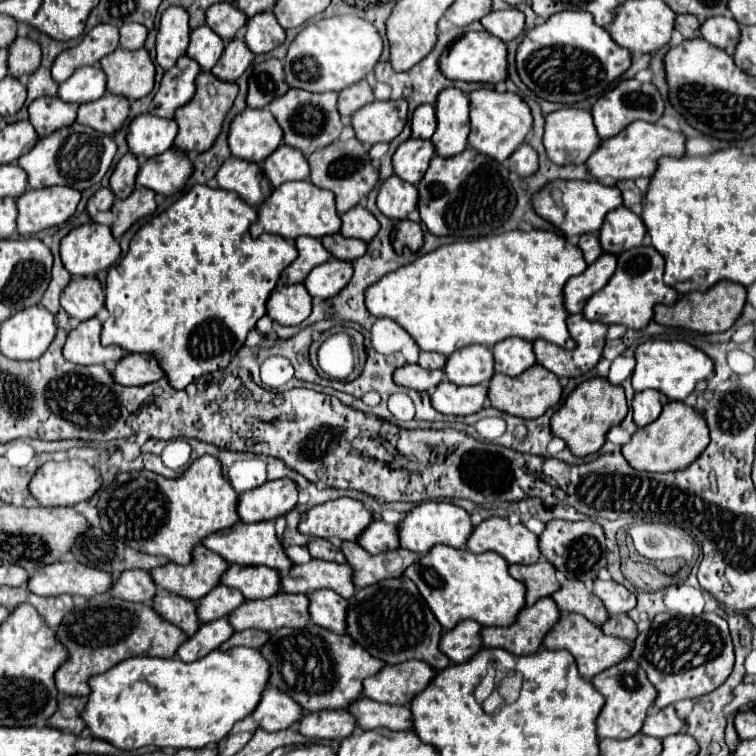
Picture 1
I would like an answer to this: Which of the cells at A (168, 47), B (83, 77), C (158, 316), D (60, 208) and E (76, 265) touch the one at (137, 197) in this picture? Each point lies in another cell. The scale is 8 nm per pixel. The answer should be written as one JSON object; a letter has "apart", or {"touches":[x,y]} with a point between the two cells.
{"A":"apart","B":"apart","C":{"touches":[148,216]},"D":"apart","E":{"touches":[112,234]}}

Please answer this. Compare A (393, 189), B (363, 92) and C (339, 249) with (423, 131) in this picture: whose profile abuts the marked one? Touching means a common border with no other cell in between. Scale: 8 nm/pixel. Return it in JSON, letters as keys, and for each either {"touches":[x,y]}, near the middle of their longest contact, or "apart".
{"A":"apart","B":"apart","C":"apart"}

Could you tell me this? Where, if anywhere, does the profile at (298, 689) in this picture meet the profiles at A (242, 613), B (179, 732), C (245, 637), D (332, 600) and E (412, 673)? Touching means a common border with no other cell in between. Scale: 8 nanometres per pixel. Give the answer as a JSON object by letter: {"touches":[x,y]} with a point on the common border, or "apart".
{"A":{"touches":[290,627]},"B":{"touches":[269,666]},"C":{"touches":[266,641]},"D":{"touches":[328,628]},"E":{"touches":[370,676]}}

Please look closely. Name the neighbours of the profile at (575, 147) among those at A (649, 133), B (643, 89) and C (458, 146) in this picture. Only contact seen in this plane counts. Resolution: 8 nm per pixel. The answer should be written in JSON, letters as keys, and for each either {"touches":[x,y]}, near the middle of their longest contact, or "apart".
{"A":{"touches":[593,151]},"B":{"touches":[595,126]},"C":"apart"}

